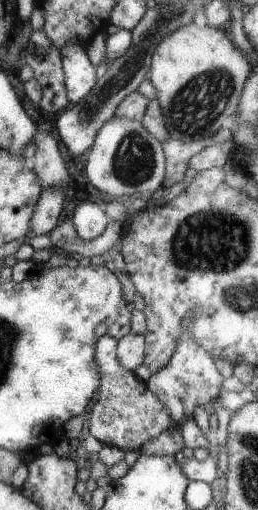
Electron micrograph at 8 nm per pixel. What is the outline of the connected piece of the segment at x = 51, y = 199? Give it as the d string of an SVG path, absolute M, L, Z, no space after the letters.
M52 189L44 191L34 211L28 238L38 236L38 234L50 234L60 219L60 214L64 210L65 190Z

